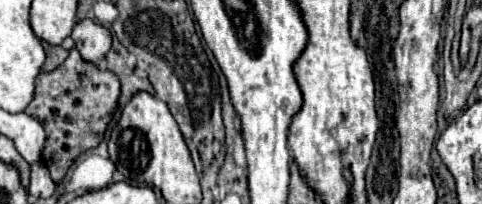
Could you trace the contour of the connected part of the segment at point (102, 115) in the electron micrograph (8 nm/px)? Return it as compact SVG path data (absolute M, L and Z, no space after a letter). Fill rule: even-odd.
M76 48L70 56L52 72L38 74L36 96L26 108L26 114L36 118L46 132L46 146L42 152L42 164L50 170L50 176L60 184L74 164L74 160L90 148L96 148L104 140L104 132L112 120L112 112L118 106L120 82L116 74L102 72L98 66L82 60Z

